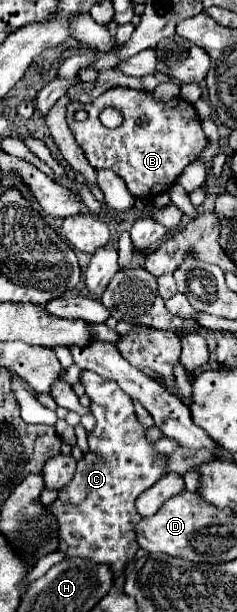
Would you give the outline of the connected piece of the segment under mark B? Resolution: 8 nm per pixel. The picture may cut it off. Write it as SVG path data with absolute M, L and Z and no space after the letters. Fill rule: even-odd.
M110 88L96 98L92 104L70 102L66 106L66 120L78 146L84 150L92 168L108 168L116 172L128 186L130 194L140 200L150 200L162 192L166 192L182 174L182 170L192 164L202 148L208 144L200 118L190 102L184 98L172 98L168 102L156 100L152 92L134 90L134 88ZM114 106L122 112L124 124L116 130L108 130L98 120L98 114L106 108ZM76 110L86 110L88 120L74 120Z

